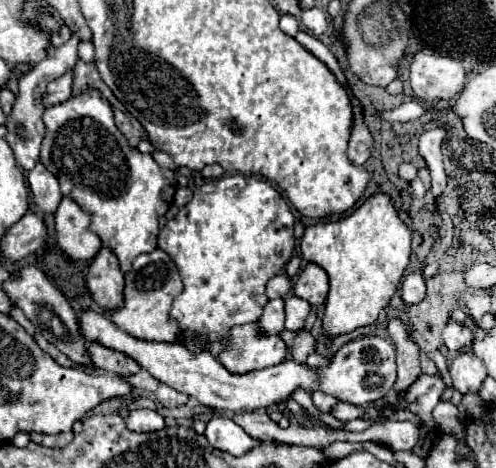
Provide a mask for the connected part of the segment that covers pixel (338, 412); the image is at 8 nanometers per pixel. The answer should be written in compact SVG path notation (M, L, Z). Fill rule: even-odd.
M339 402L337 404L337 408L335 408L335 412L333 412L333 416L337 418L337 420L355 420L355 418L363 418L363 414L365 414L365 410L363 408L359 408L359 406L351 406L351 404L345 404L345 402Z

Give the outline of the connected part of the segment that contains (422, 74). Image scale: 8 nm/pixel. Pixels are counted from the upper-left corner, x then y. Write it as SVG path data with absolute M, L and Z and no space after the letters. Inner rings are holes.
M415 52L411 60L411 88L419 100L451 100L463 90L465 70L455 58Z

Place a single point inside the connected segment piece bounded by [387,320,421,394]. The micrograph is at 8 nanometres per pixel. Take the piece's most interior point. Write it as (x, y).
(408, 370)

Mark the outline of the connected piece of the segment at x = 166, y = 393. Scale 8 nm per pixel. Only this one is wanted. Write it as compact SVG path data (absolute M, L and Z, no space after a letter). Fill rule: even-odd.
M159 384L159 390L155 392L155 396L157 396L157 400L159 400L163 406L167 406L167 408L177 408L177 406L187 404L187 396L181 394L181 392L177 392L177 390L173 390L173 388L167 386L167 384Z

